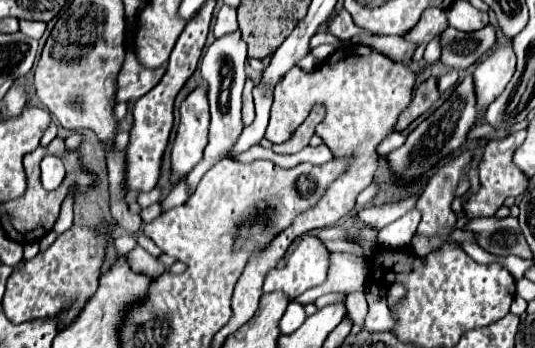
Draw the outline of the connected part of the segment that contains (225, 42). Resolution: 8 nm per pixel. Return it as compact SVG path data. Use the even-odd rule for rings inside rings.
M239 29L215 39L209 45L205 57L201 59L201 75L209 85L211 129L209 129L209 143L205 147L205 157L187 177L189 195L193 195L199 179L213 165L213 161L217 161L223 153L227 153L231 149L231 145L237 141L239 133L243 131L243 125L241 125L241 91L243 91L243 85L245 85L245 59L247 59L247 43L243 43Z

